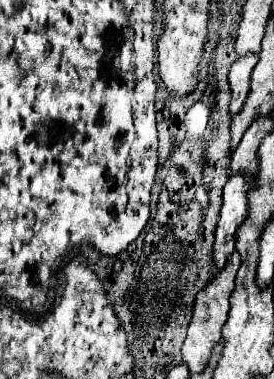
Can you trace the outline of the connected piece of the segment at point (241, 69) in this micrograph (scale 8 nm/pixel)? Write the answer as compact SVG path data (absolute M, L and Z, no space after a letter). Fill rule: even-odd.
M244 55L244 57L238 57L230 67L228 81L232 89L232 101L230 101L232 115L240 113L242 105L246 103L246 97L250 93L250 75L256 63L258 63L258 55Z

